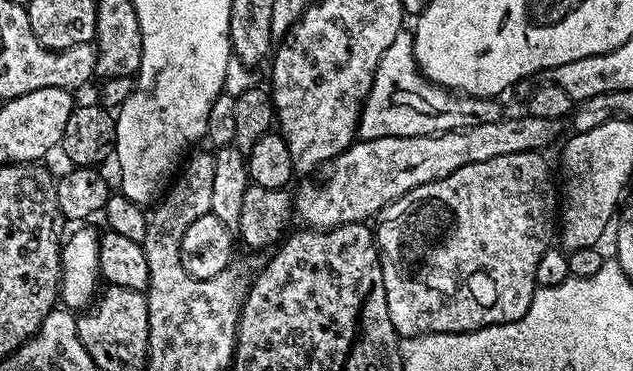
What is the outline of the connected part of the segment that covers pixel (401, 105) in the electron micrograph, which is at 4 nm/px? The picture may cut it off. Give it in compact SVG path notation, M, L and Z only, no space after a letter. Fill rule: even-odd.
M401 31L398 35L394 35L394 43L386 47L376 68L372 89L368 92L368 97L361 108L359 140L445 133L474 127L478 123L494 123L505 116L506 109L499 105L501 103L499 100L457 95L455 92L441 89L439 85L429 83L428 78L416 66L412 33ZM404 80L408 83L415 82L420 87L426 86L427 92L416 89L398 91L398 86Z

